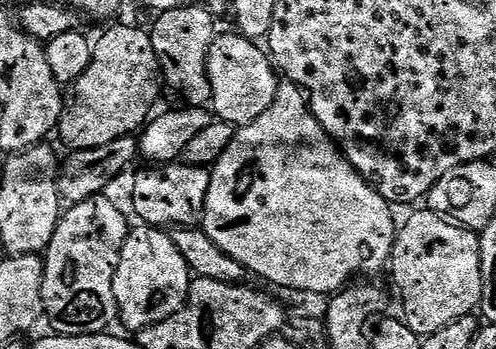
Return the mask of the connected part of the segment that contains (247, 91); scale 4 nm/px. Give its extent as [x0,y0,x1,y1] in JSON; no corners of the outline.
[207,33,279,128]

